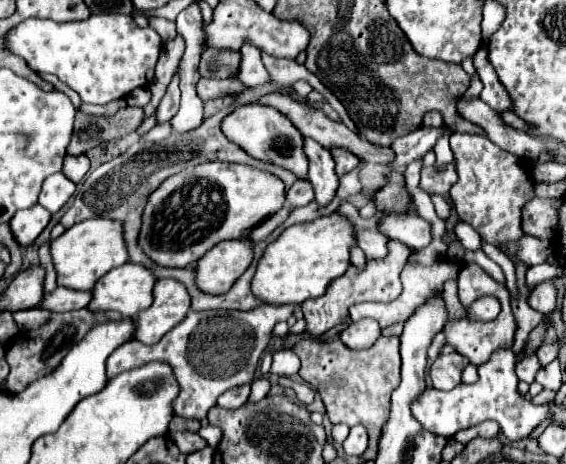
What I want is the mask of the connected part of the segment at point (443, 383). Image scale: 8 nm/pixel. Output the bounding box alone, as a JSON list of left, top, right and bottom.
[430,353,470,391]

